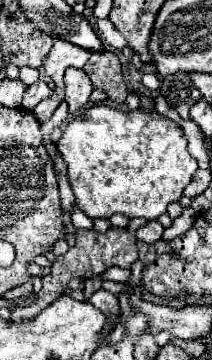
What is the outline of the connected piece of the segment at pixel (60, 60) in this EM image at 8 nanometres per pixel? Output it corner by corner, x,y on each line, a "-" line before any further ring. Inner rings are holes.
56,39
48,59
44,59
44,69
52,77
56,87
64,87
64,81
62,81
64,71
68,67
84,67
84,63
88,61
88,55
92,55
92,51
84,51
74,43

